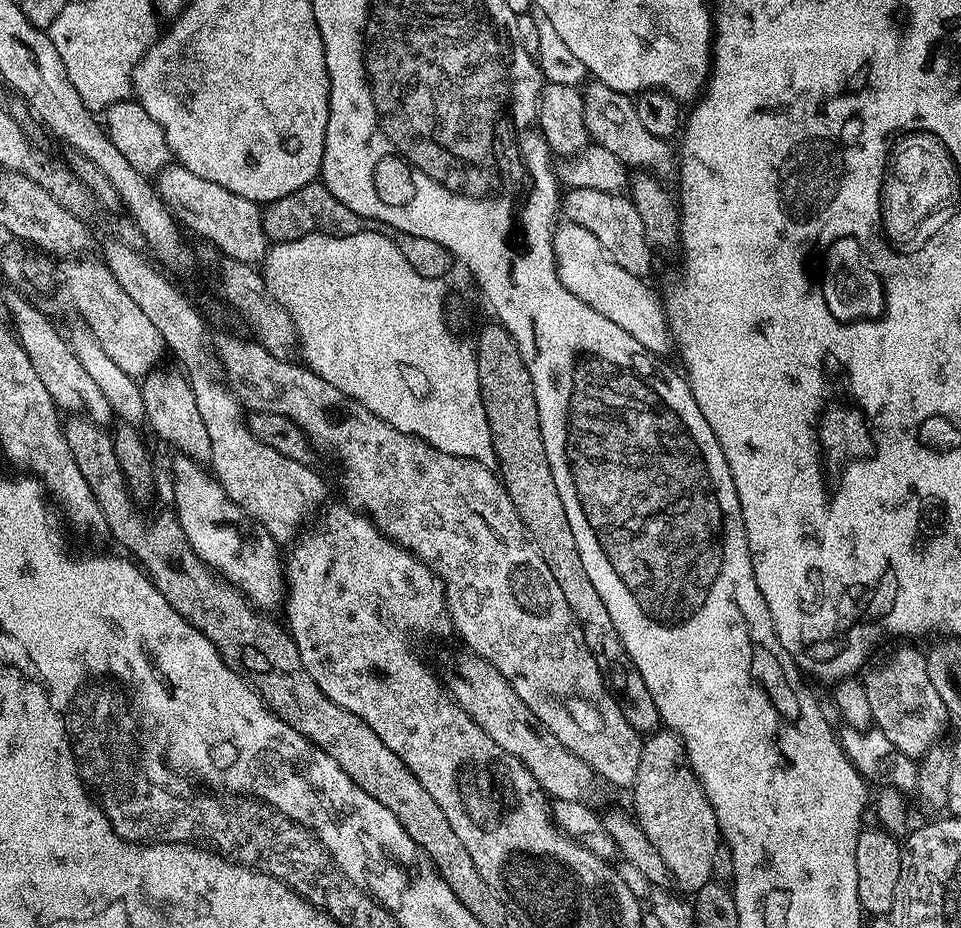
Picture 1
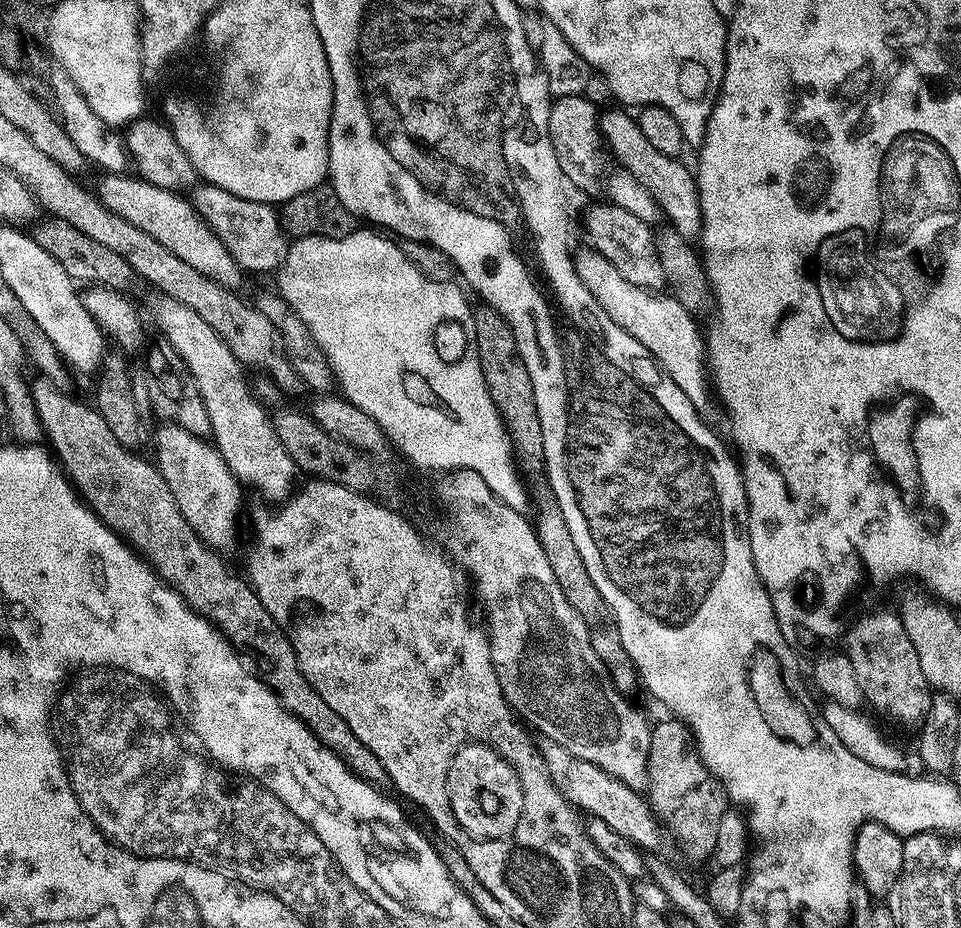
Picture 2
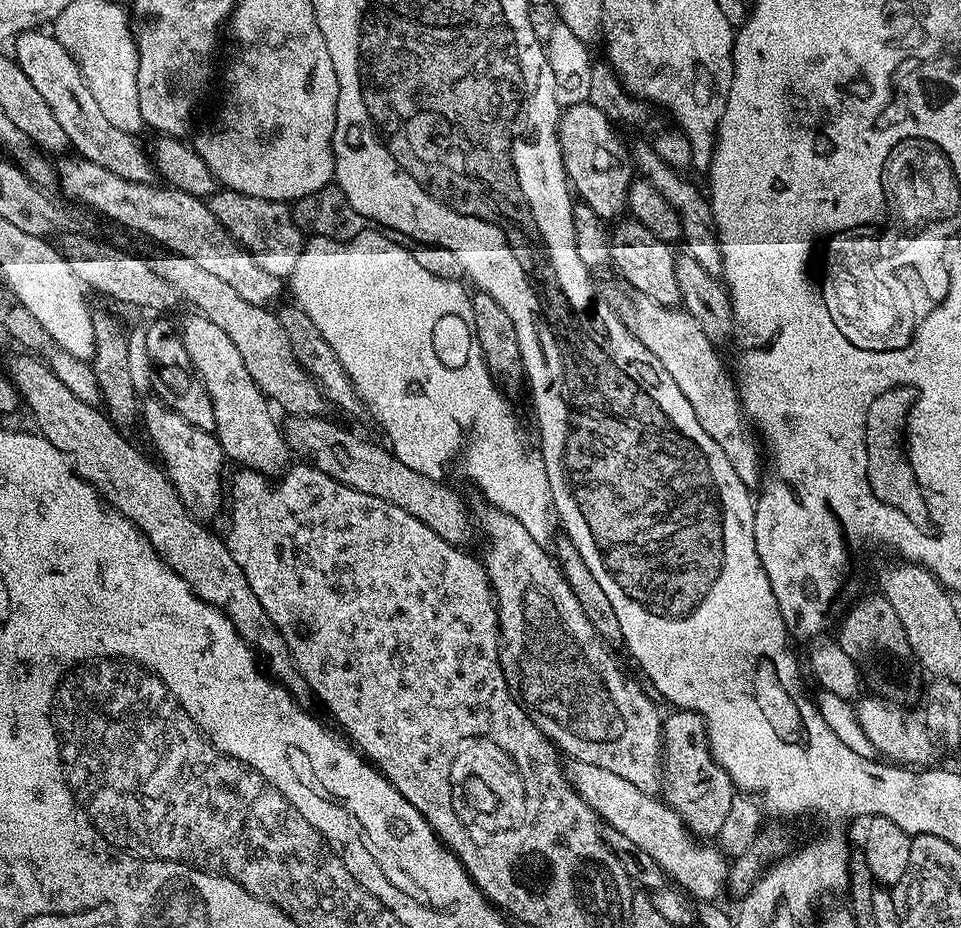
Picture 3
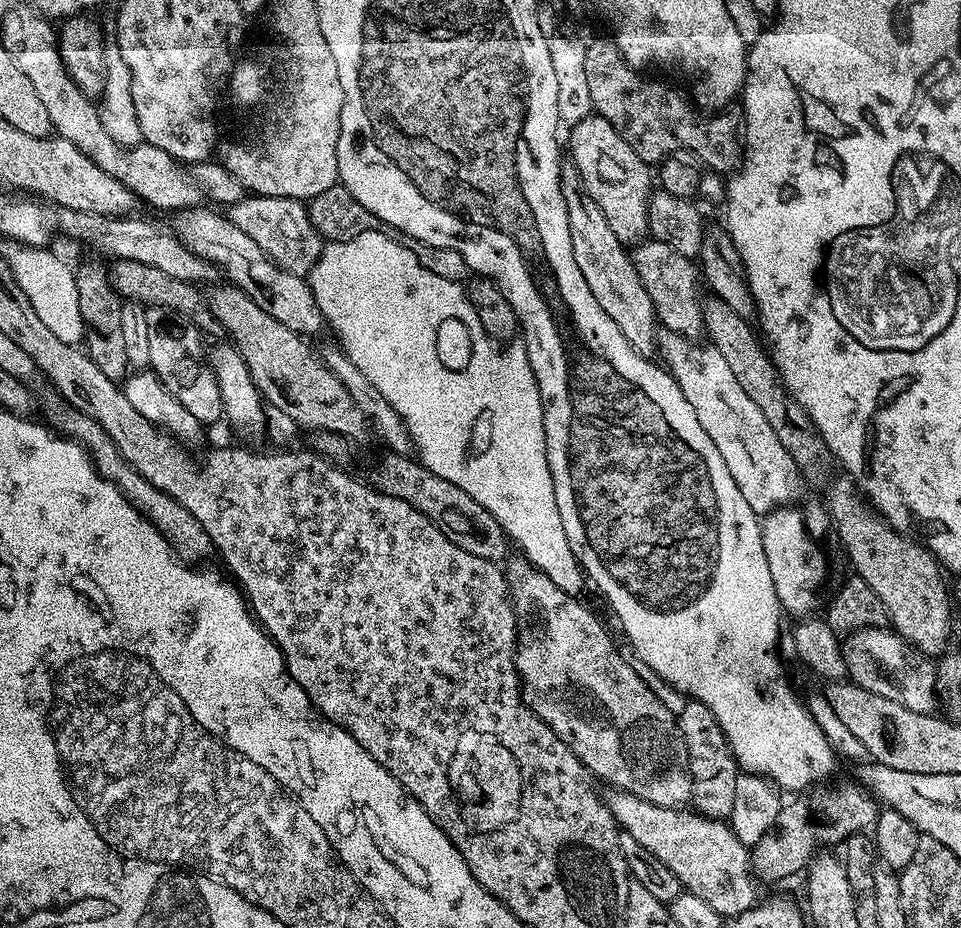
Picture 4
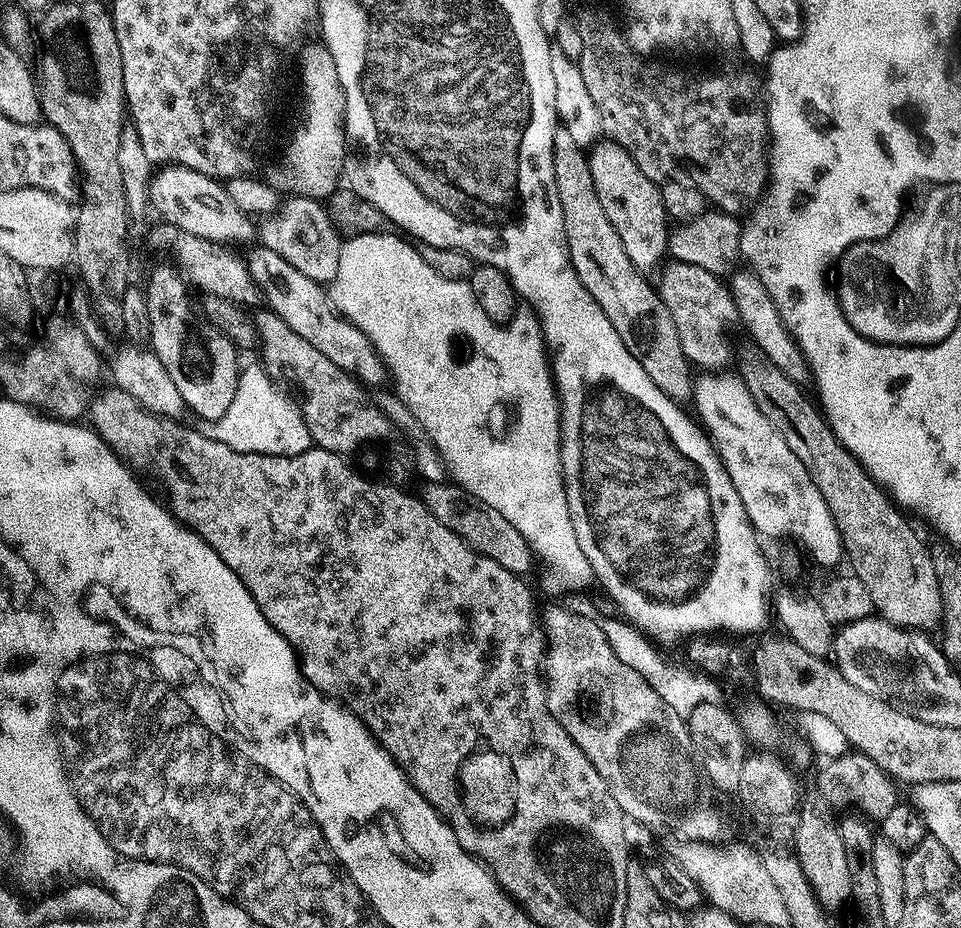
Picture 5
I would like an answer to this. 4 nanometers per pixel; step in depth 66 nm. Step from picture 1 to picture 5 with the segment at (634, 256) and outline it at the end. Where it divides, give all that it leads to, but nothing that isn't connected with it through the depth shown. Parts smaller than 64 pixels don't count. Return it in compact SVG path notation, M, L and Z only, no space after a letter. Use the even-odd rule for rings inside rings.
M673 258L669 259L659 272L658 291L662 302L666 302L666 310L670 310L670 318L674 318L674 330L678 330L678 342L682 342L682 354L686 354L689 365L696 367L697 364L700 370L723 369L728 360L728 324L737 323L736 307L725 281L710 270Z

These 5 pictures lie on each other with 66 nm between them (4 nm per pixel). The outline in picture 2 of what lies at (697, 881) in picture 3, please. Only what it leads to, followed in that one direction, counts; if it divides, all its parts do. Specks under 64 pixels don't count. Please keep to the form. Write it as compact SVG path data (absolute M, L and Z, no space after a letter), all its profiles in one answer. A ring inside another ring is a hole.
M541 735L539 739L535 741L535 746L548 771L548 777L573 808L588 816L602 818L602 822L606 822L612 829L618 830L618 834L630 838L637 844L637 847L646 850L655 849L652 847L655 846L660 832L662 836L662 828L655 814L652 813L647 799L641 793L618 782L618 778L614 778L610 774L606 774L606 770L594 766L594 762L586 762L586 758L578 758L578 754L570 754L570 750L566 750L566 746L562 746L554 738Z

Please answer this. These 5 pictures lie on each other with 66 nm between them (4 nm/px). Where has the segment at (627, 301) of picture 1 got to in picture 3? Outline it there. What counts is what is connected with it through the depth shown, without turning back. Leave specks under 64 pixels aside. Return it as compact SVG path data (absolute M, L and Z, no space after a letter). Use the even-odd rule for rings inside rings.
M639 294L631 298L632 305L622 316L624 325L631 330L634 338L638 338L638 342L642 342L642 346L646 346L646 350L650 350L650 354L654 354L654 358L658 358L658 362L662 362L678 390L686 394L686 402L694 406L694 414L698 414L698 422L702 422L702 430L706 430L706 434L722 446L726 458L730 458L730 466L734 466L734 474L738 474L746 485L759 485L762 480L762 452L758 444L756 449L755 442L748 440L749 425L744 407L736 394L733 377L724 376L724 364L716 353L719 352L717 345L702 334L702 326L694 322L689 312L670 304L659 304Z

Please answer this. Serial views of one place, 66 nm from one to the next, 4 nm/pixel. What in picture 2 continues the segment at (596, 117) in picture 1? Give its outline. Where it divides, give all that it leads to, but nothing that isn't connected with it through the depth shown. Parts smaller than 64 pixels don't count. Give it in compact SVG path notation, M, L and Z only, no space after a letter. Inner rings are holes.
M612 106L599 113L600 117L600 134L606 145L607 151L616 155L616 160L621 169L629 172L650 192L656 200L659 211L663 219L682 238L691 241L699 237L700 227L702 226L702 210L700 209L700 195L696 189L696 178L691 167L688 168L683 164L683 159L675 156L662 154L651 144L646 134L638 126L635 115L631 111L625 110L620 106Z

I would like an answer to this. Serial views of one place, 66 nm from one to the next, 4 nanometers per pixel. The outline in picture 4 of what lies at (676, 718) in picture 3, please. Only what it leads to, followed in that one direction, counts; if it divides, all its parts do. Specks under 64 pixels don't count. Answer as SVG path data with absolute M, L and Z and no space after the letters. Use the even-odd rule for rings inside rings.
M689 699L683 705L683 708L678 713L678 723L680 726L680 737L683 738L684 747L688 749L689 754L688 772L692 776L691 803L699 815L706 816L712 820L727 821L728 815L734 810L734 786L738 775L738 765L736 759L732 757L726 734L722 734L714 714L710 714L710 706L693 699Z

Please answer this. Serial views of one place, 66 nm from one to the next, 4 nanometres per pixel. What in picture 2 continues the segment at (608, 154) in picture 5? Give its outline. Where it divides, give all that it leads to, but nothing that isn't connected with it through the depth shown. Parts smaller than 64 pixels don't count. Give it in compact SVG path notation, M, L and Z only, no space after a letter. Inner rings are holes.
M562 96L553 99L550 110L550 142L558 158L558 166L564 171L565 181L569 185L577 184L588 188L592 179L600 172L606 157L606 145L600 134L598 108L587 96Z

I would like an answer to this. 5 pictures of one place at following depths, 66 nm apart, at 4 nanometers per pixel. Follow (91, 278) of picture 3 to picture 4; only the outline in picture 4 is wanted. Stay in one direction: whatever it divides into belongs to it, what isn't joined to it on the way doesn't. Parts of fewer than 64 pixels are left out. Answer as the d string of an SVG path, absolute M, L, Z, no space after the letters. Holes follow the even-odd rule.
M133 260L115 261L110 268L110 279L117 294L125 301L132 301L148 308L162 308L169 313L178 314L181 321L200 329L201 333L207 334L209 337L211 337L210 335L220 337L225 335L222 322L218 322L218 318L214 318L214 314L210 310L207 295L197 285L189 284L187 280L170 278L170 274L166 274L162 270L142 266L142 262Z

